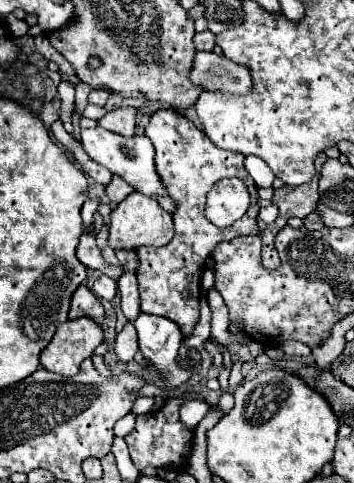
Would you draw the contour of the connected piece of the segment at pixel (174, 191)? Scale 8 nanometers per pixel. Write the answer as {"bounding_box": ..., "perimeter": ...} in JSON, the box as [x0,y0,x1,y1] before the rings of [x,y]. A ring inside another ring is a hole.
{"bounding_box":[136,108,260,336],"perimeter":[[[172,108],[156,110],[150,122],[146,124],[146,134],[156,148],[156,170],[164,180],[170,198],[176,202],[176,212],[172,214],[176,234],[172,242],[164,248],[144,246],[136,250],[136,254],[140,256],[140,268],[136,272],[140,310],[146,314],[158,314],[174,320],[184,332],[184,336],[188,336],[200,320],[200,296],[202,296],[200,276],[204,272],[206,258],[214,252],[214,248],[220,242],[260,232],[256,224],[260,210],[258,188],[244,168],[244,154],[216,148],[206,138],[206,134],[194,126],[194,122],[190,122],[186,116],[178,114]],[[226,176],[236,176],[248,186],[252,204],[240,220],[236,220],[226,228],[218,228],[204,216],[204,202],[210,188],[220,178]]]}

